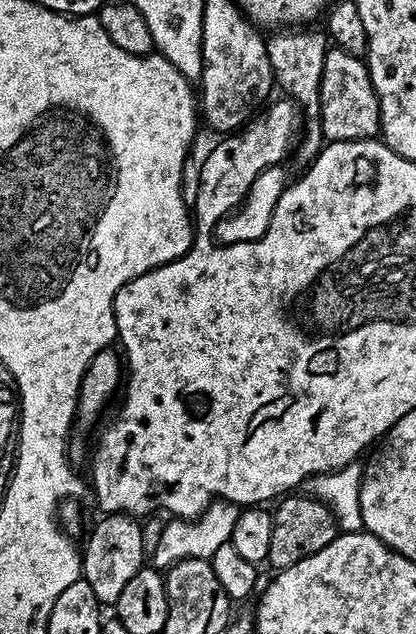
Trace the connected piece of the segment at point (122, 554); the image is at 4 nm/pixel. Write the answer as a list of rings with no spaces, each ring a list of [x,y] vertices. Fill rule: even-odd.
[[[110,513],[104,515],[94,526],[87,544],[82,549],[82,579],[93,587],[95,596],[103,606],[113,606],[123,592],[127,583],[144,567],[147,560],[147,546],[142,524],[136,517],[126,516],[124,513]]]

